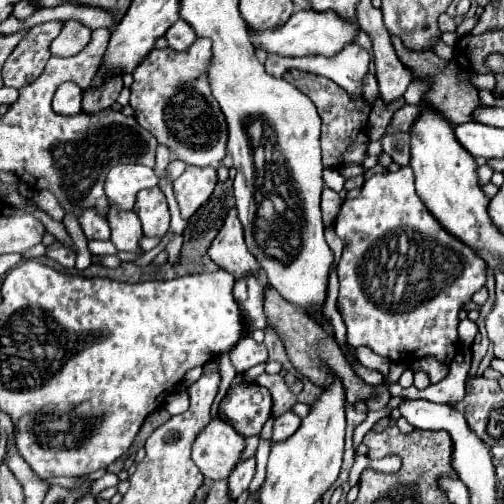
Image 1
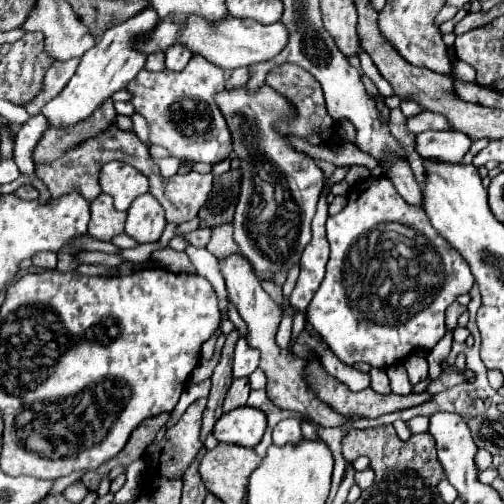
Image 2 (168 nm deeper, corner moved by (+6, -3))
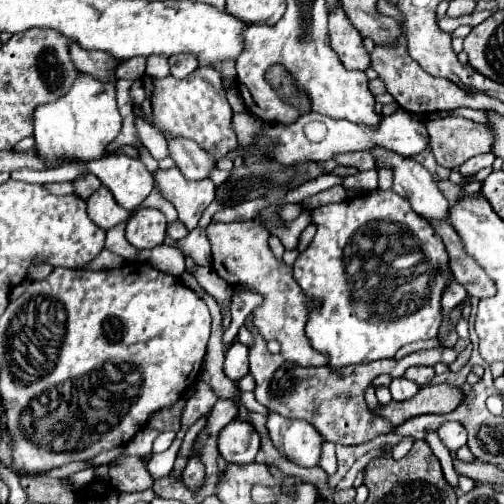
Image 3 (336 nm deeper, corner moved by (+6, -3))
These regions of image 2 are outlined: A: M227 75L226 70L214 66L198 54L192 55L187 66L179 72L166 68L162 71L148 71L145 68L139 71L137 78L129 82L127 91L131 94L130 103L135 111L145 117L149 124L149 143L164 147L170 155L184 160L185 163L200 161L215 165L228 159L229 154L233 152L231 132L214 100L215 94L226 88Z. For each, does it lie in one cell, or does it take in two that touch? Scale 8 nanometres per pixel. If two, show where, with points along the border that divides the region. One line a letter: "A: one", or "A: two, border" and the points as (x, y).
A: one

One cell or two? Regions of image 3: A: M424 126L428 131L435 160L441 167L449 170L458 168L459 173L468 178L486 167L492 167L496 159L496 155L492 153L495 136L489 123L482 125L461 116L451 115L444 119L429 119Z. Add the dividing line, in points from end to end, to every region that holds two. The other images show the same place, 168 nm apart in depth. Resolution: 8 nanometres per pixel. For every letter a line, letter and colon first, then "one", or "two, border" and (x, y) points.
A: two, border (491, 152), (472, 156), (457, 167)

